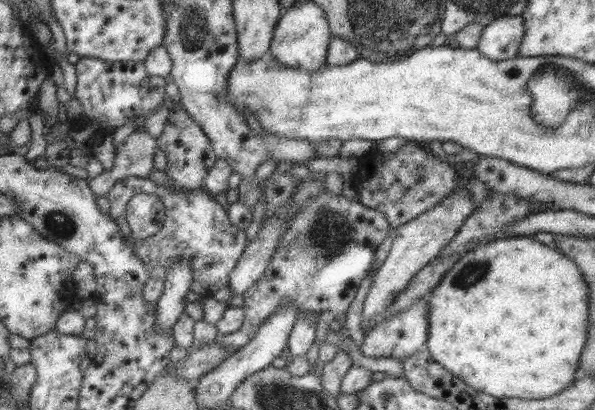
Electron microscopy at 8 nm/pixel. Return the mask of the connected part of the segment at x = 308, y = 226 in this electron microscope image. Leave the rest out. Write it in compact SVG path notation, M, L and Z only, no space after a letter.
M324 189L315 196L308 196L308 199L301 204L301 208L289 219L285 230L281 233L280 241L269 255L268 265L262 275L243 293L242 325L232 333L217 335L217 340L224 347L236 351L252 339L260 324L266 321L275 309L279 309L285 303L297 307L303 313L329 311L330 314L341 317L350 305L360 281L371 268L375 247L388 235L389 228L384 214L364 207L358 201L347 199L342 194L333 195Z

